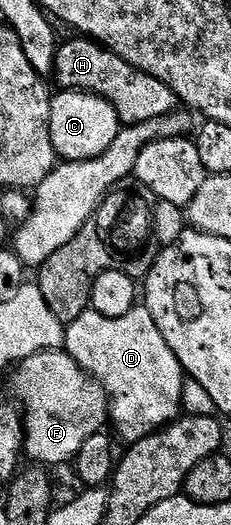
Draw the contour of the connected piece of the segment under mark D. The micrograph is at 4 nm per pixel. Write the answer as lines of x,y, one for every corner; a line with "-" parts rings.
136,305
124,317
111,319
91,309
65,324
65,328
64,349
106,391
110,400
108,419
118,430
119,440
126,439
127,444
140,441
183,414
182,366
176,353
168,349
168,341
156,329
156,321
152,321
152,313
145,305

